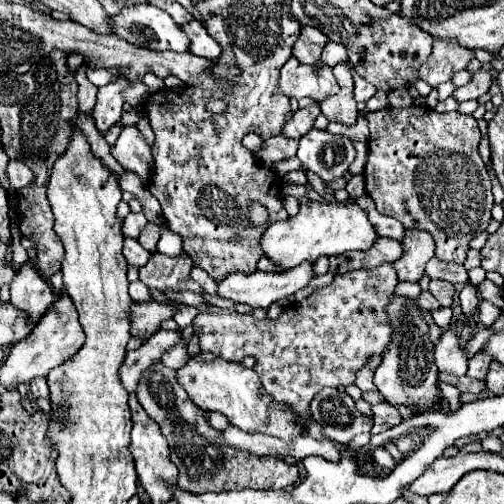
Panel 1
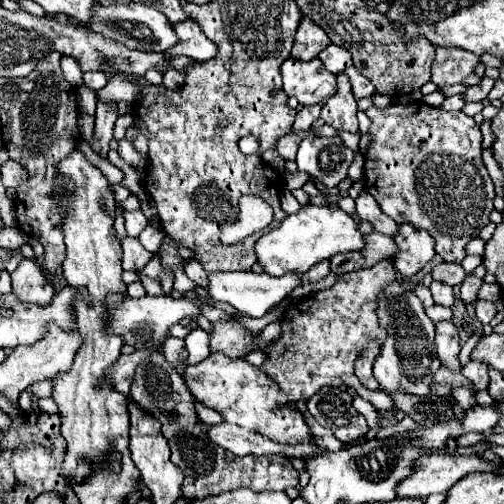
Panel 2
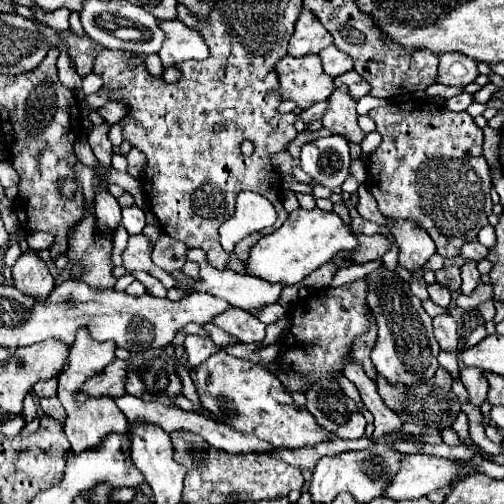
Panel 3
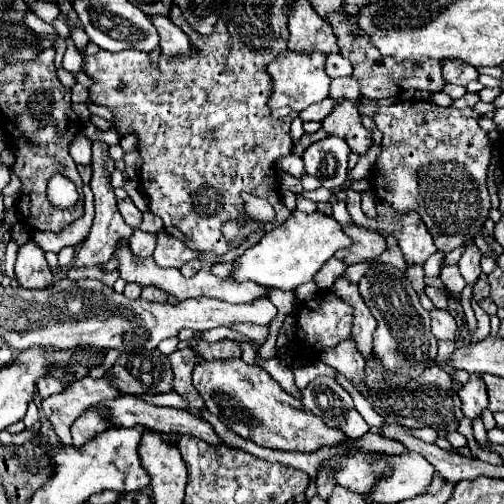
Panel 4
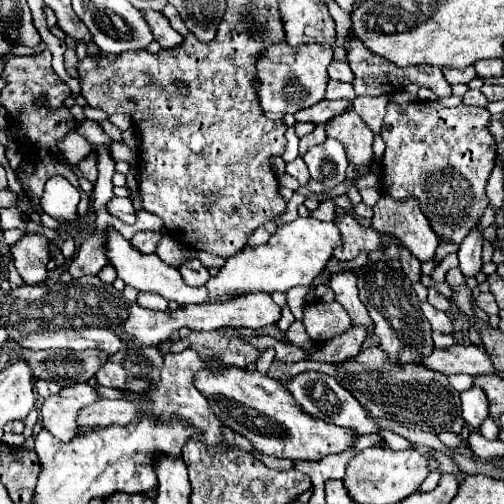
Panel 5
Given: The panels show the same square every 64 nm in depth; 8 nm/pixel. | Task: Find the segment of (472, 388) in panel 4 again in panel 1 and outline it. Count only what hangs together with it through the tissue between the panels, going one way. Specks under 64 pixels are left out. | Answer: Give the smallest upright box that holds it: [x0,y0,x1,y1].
[466,354,492,380]

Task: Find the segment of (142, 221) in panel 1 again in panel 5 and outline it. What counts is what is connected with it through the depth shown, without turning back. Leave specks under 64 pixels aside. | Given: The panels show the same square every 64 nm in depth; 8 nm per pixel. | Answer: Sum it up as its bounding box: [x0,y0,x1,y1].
[106,198,136,224]

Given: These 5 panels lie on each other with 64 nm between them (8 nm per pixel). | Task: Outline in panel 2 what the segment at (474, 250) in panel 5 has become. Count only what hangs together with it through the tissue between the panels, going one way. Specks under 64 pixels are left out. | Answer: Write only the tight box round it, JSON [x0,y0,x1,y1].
[460,274,482,304]

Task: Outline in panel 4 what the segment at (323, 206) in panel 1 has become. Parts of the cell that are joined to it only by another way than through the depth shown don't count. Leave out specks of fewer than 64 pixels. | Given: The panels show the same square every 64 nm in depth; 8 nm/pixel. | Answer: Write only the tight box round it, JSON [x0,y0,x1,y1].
[226,210,352,290]

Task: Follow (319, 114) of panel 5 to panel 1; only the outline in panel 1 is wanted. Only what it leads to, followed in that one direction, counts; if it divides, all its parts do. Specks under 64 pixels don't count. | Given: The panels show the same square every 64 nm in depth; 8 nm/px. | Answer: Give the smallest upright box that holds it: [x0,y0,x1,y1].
[282,104,320,138]

